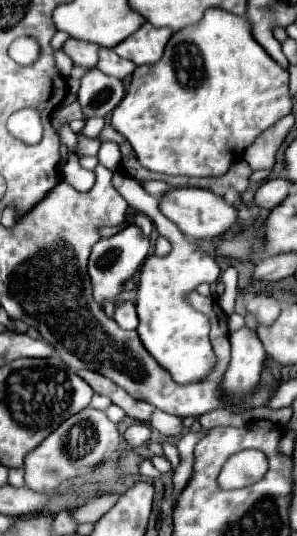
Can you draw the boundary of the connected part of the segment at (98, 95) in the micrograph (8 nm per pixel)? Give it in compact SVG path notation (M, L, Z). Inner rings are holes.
M89 68L81 78L81 90L77 100L83 106L87 118L107 116L123 100L125 84L119 78L103 74L99 68Z

